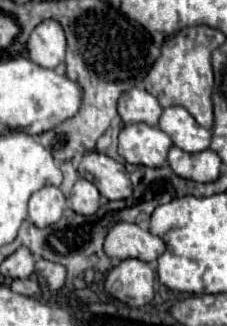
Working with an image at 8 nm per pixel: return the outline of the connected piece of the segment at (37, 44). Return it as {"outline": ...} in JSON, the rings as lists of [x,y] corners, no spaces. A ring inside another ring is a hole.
{"outline":[[[44,20],[30,34],[26,48],[32,62],[50,70],[56,68],[64,60],[66,52],[66,38],[62,26],[56,20]]]}

